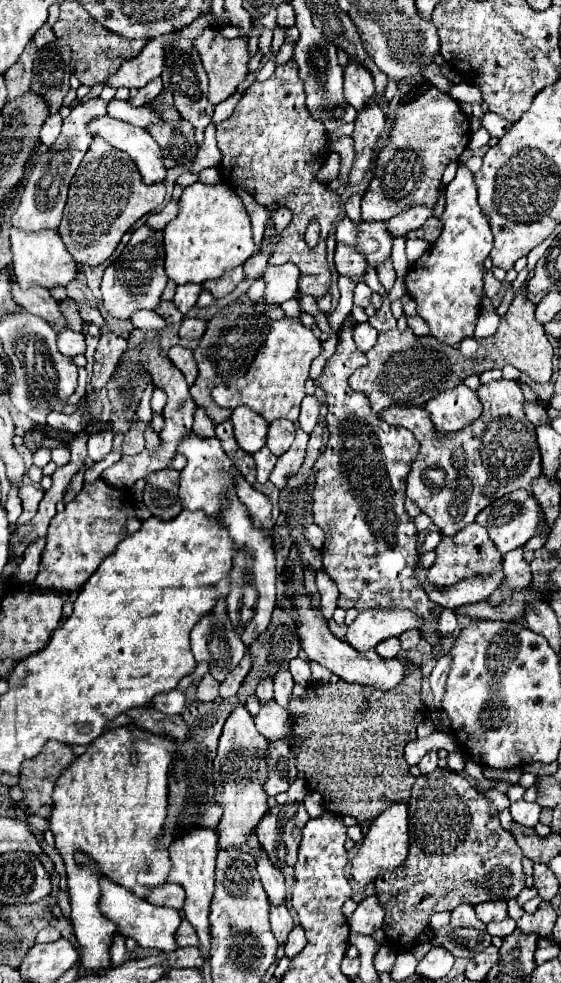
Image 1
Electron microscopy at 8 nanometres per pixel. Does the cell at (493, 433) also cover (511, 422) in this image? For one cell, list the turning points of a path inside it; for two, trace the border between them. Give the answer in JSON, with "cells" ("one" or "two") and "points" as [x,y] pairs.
{"cells":"one","points":[[493,428]]}

